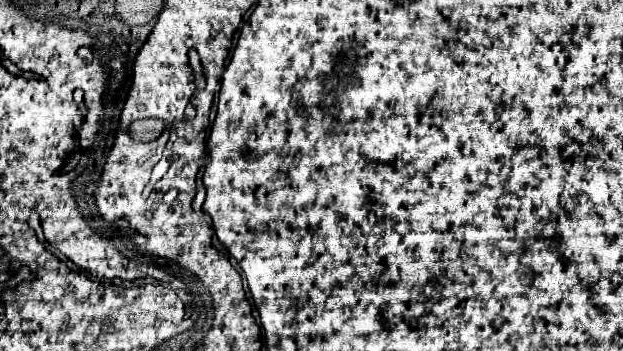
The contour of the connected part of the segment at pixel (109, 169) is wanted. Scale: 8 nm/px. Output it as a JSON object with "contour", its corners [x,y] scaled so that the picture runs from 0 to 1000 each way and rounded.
{"contour":[[[199,370],[199,393],[183,399],[183,416],[177,427],[177,444],[167,467],[164,501],[154,519],[154,541],[151,541],[151,570],[154,570],[157,604],[173,638],[186,632],[186,621],[205,627],[205,564],[218,564],[218,558],[225,564],[228,558],[228,541],[234,536],[234,524],[241,513],[247,467],[260,450],[271,382],[273,376],[268,370],[247,402],[226,405],[212,399],[205,387],[205,376]]]}

